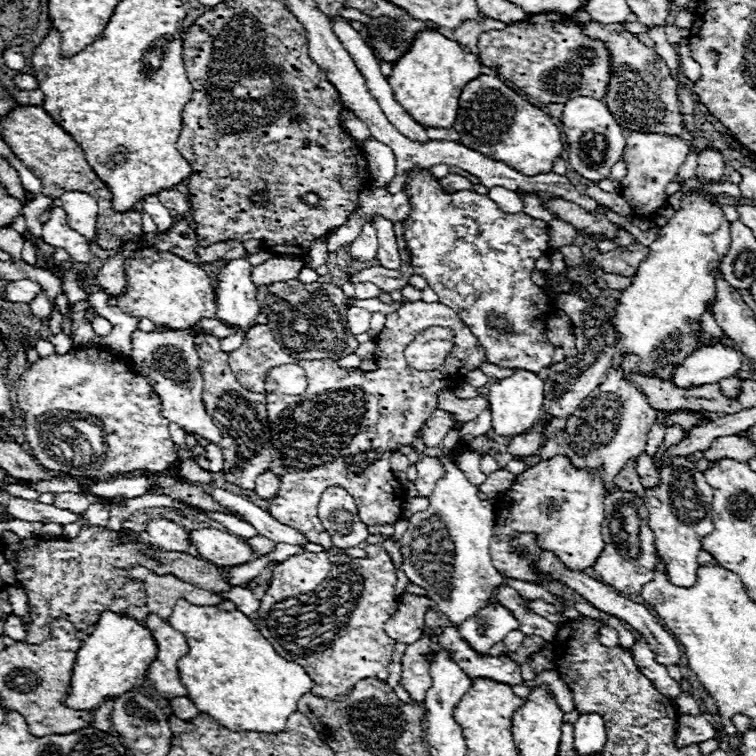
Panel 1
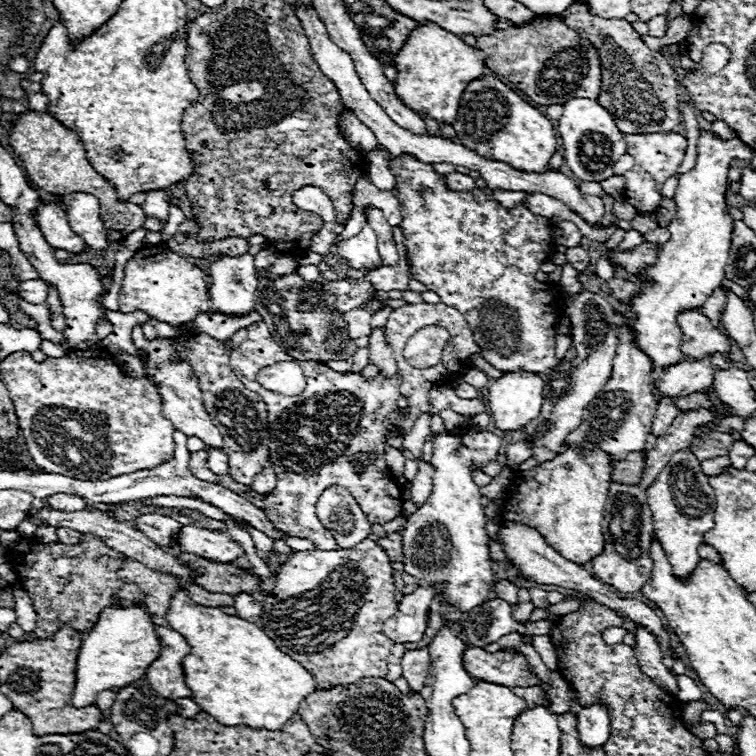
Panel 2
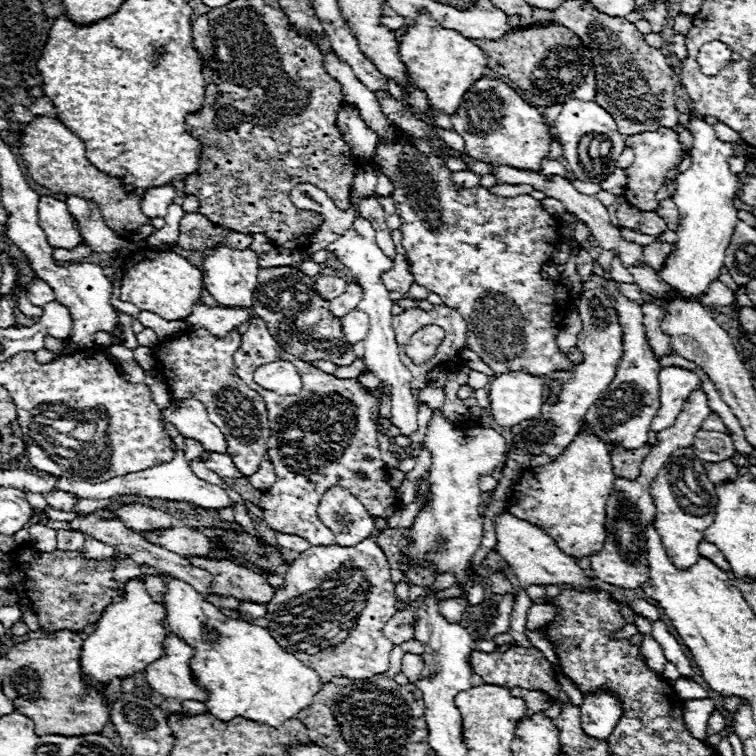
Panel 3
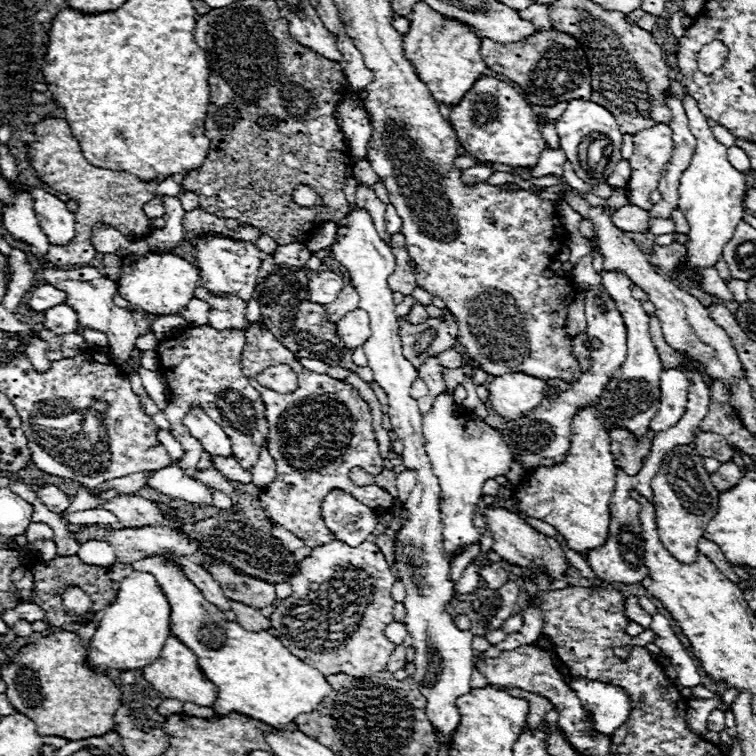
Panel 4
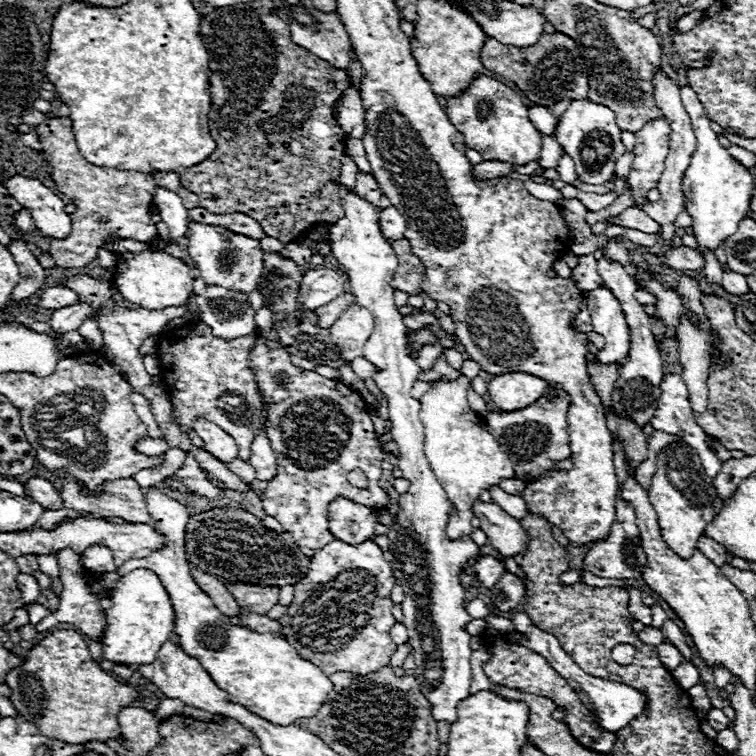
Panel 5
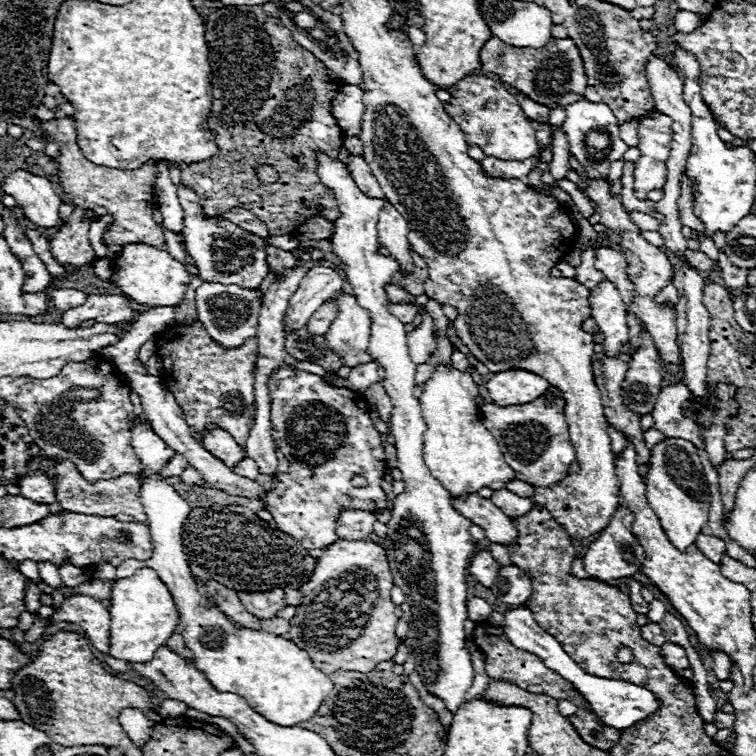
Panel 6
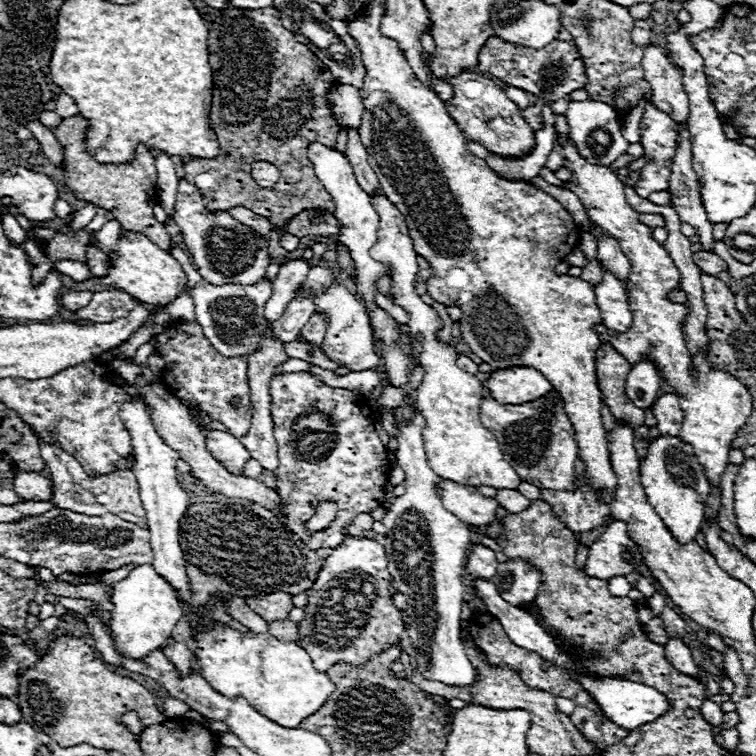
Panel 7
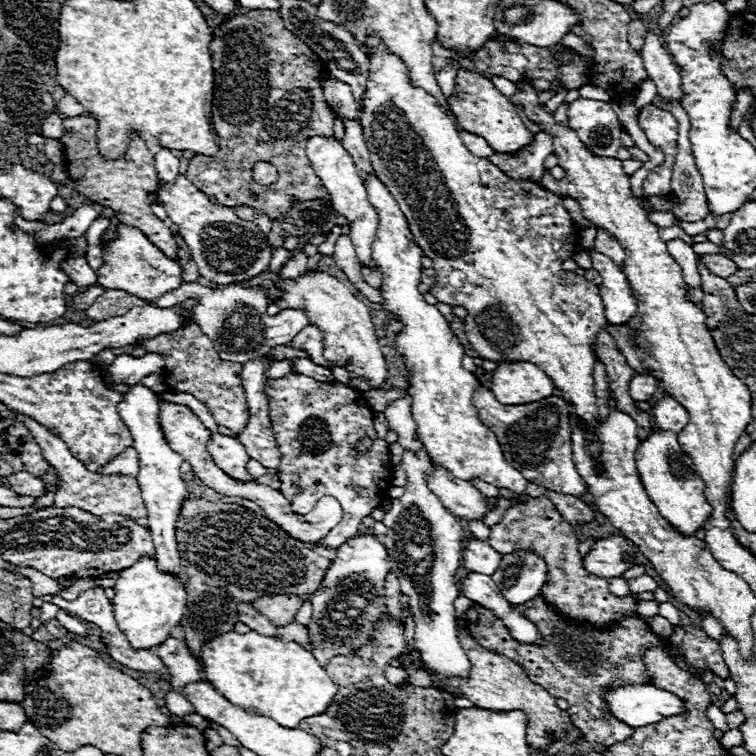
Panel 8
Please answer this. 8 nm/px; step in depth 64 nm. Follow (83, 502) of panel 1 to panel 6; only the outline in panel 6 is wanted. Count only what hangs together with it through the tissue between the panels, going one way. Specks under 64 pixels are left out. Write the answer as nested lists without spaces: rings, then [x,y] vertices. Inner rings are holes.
[[[26,474],[18,480],[20,496],[28,500],[36,500],[40,504],[54,504],[56,494],[54,494],[54,484],[48,476],[44,474]]]

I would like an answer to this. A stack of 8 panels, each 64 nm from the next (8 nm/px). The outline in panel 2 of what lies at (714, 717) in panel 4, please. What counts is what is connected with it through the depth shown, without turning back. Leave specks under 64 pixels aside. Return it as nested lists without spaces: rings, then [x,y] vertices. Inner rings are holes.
[[[702,722],[700,726],[688,726],[688,730],[698,736],[700,740],[706,740],[706,738],[714,738],[718,732],[716,732],[716,724],[712,722]]]

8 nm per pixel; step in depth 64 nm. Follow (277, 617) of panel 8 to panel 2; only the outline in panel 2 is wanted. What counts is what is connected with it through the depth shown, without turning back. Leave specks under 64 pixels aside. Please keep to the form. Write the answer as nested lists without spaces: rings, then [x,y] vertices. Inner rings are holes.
[[[178,552],[178,558],[188,568],[206,568],[206,574],[198,576],[196,582],[202,588],[208,588],[208,592],[228,592],[230,596],[236,596],[240,592],[254,594],[260,590],[260,578],[234,564],[212,564],[210,560],[200,560],[200,556],[186,552]]]

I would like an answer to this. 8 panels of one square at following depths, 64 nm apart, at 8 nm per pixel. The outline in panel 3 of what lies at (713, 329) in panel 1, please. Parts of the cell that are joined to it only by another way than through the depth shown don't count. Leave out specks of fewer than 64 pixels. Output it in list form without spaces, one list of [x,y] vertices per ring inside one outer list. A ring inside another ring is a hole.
[[[714,280],[714,282],[708,286],[706,294],[702,296],[702,304],[704,304],[704,306],[712,306],[712,308],[728,306],[728,304],[732,304],[732,302],[734,302],[734,292],[732,292],[728,286],[724,286],[720,280]]]

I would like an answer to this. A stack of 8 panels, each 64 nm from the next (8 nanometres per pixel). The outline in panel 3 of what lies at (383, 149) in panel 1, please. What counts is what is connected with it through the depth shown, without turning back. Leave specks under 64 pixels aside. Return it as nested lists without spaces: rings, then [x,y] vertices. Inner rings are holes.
[[[374,170],[376,174],[378,174],[378,180],[375,187],[375,192],[378,196],[389,196],[394,190],[394,186],[392,186],[392,182],[390,182],[389,178],[384,175],[380,174],[378,170]]]

